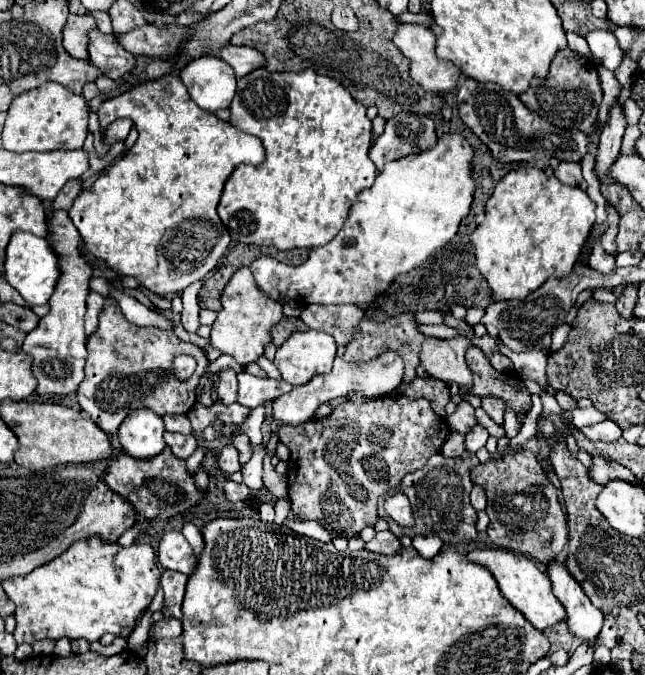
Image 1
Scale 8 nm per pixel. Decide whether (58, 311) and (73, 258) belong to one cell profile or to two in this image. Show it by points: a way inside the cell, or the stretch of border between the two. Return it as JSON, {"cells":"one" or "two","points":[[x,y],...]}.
{"cells":"one","points":[[58,298]]}

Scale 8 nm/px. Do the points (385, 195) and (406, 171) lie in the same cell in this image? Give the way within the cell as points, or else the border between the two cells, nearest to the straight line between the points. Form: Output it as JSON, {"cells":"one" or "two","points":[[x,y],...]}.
{"cells":"one","points":[[398,184]]}

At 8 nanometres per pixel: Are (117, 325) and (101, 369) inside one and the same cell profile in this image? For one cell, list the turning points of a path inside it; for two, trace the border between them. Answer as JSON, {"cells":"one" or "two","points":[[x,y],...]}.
{"cells":"one","points":[[108,348]]}

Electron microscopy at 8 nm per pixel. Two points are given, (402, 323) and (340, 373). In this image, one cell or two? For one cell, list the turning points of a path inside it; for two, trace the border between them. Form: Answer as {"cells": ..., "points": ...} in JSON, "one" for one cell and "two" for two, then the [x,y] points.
{"cells":"two","points":[[344,358],[348,361],[354,361],[354,363],[360,363],[360,361],[371,360],[372,357],[379,356],[380,353],[387,350],[398,352]]}

